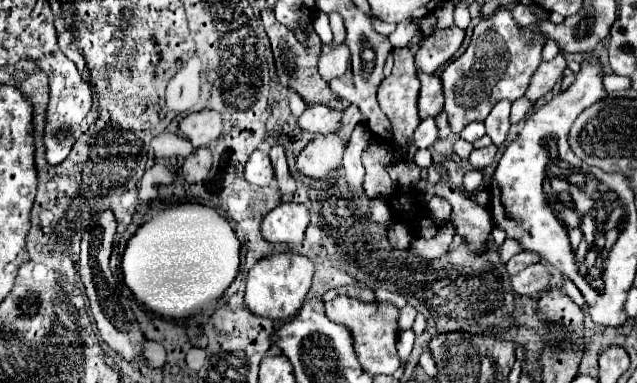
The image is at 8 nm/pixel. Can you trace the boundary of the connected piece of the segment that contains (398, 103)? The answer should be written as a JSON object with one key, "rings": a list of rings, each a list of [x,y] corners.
{"rings":[[[396,48],[394,50],[394,68],[392,68],[392,74],[388,78],[384,78],[384,82],[378,88],[378,104],[380,104],[380,110],[392,122],[394,138],[402,146],[400,154],[402,154],[404,161],[408,162],[412,161],[412,156],[415,155],[418,149],[414,144],[414,140],[412,140],[412,132],[420,124],[418,106],[416,106],[418,94],[420,94],[420,80],[418,80],[418,70],[414,66],[414,56],[412,56],[412,52],[408,48]]]}

